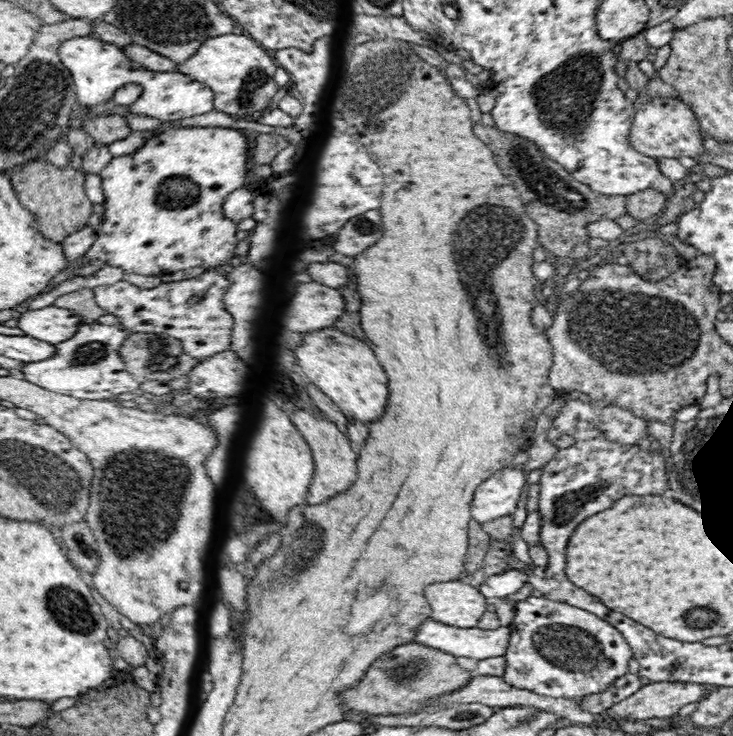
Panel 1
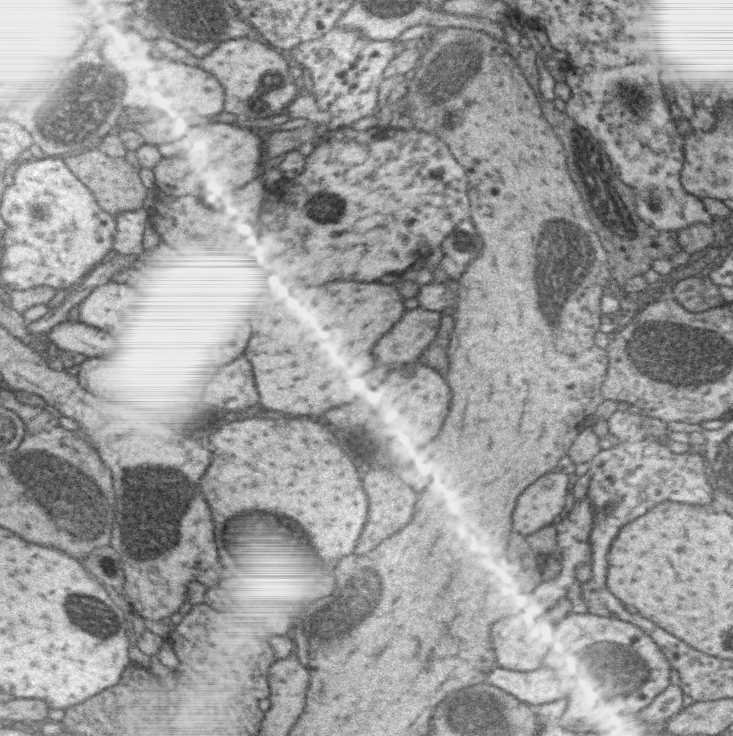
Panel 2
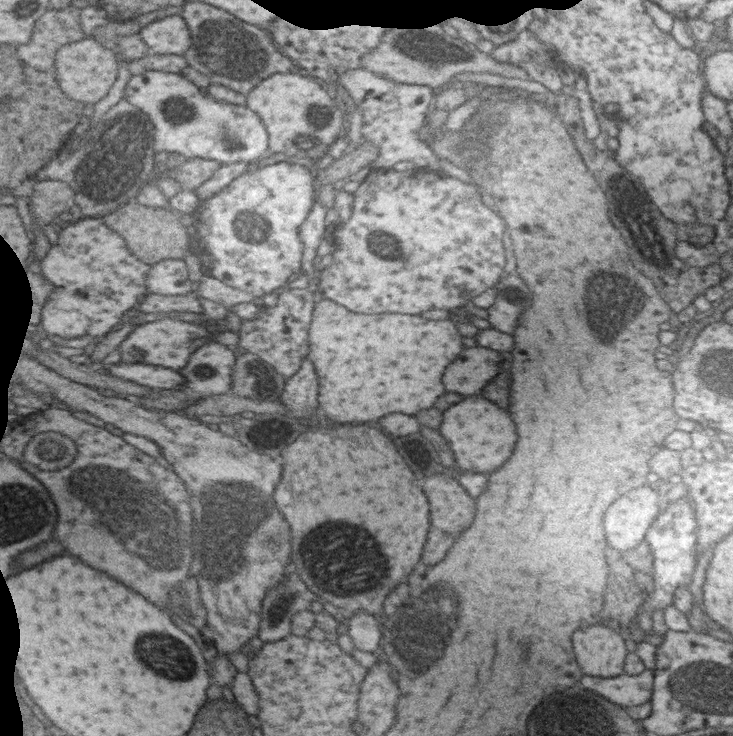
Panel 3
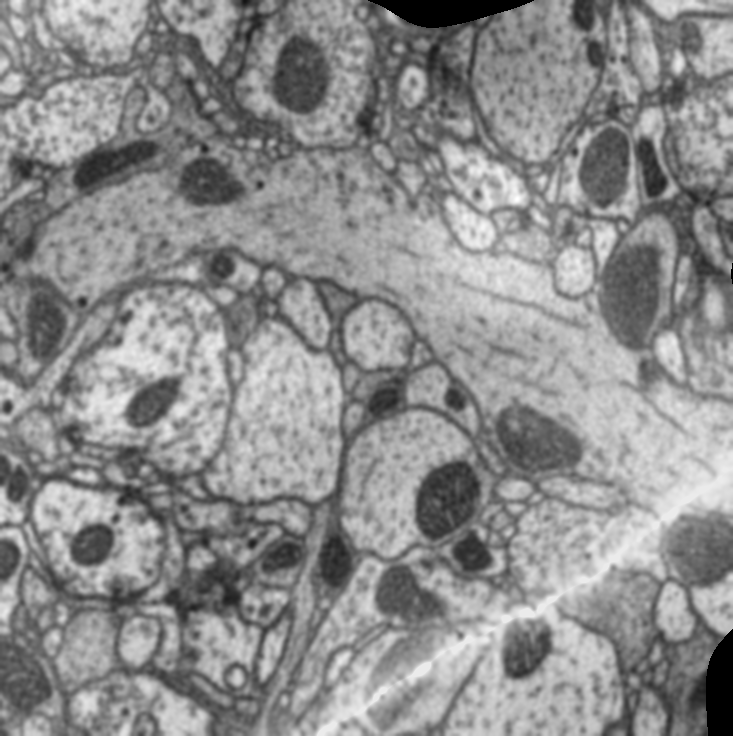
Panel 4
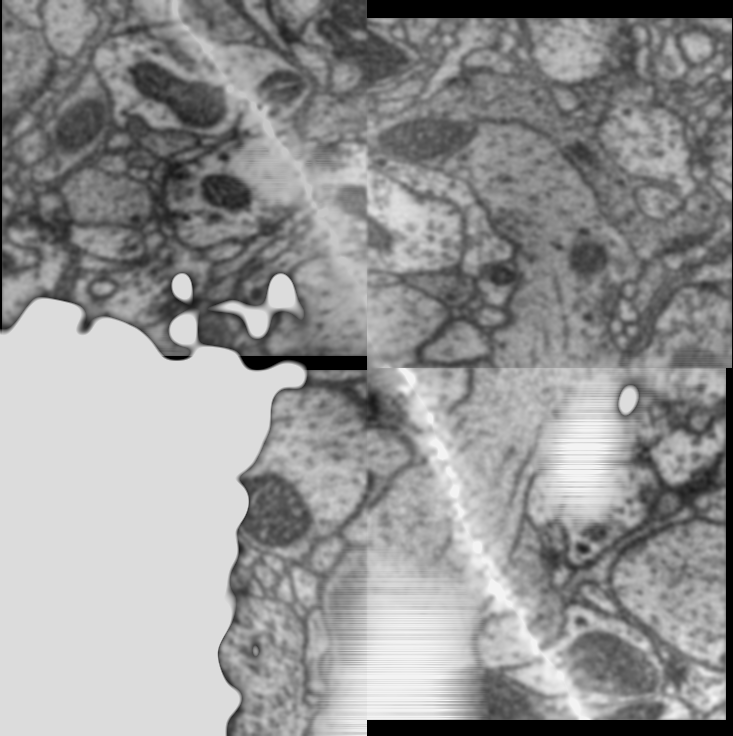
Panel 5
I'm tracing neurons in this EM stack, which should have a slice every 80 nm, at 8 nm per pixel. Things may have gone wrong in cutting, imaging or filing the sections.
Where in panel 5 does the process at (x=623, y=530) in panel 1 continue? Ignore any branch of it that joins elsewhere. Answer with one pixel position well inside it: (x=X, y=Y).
(x=721, y=598)

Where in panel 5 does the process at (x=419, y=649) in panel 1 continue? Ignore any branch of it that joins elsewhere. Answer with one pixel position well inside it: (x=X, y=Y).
(x=483, y=713)

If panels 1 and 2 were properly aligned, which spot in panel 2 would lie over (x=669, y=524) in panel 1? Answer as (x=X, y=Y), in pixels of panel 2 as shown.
(x=706, y=531)

